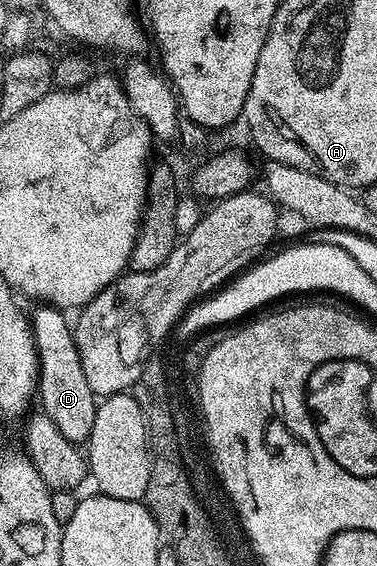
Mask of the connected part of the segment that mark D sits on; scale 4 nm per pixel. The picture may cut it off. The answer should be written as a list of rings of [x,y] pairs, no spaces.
[[[41,304],[31,314],[33,343],[37,345],[37,361],[39,363],[39,381],[36,393],[41,398],[40,413],[46,414],[51,424],[69,442],[85,444],[89,441],[89,433],[95,424],[95,412],[99,401],[95,388],[87,384],[83,376],[82,364],[79,360],[77,345],[73,339],[71,322],[64,318],[62,311],[52,304]]]

